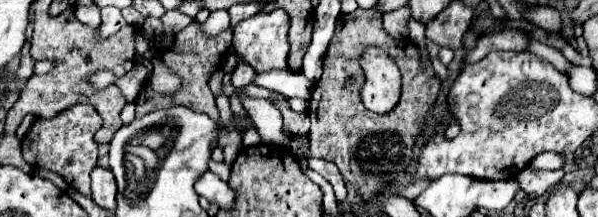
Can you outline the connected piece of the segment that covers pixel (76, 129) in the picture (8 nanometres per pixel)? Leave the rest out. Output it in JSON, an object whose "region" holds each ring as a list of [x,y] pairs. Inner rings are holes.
{"region":[[[74,104],[54,118],[36,118],[30,132],[22,140],[24,160],[32,166],[46,168],[50,172],[60,174],[72,188],[76,188],[86,198],[92,198],[90,192],[90,172],[98,160],[98,144],[94,134],[100,130],[102,118],[92,104]]]}

